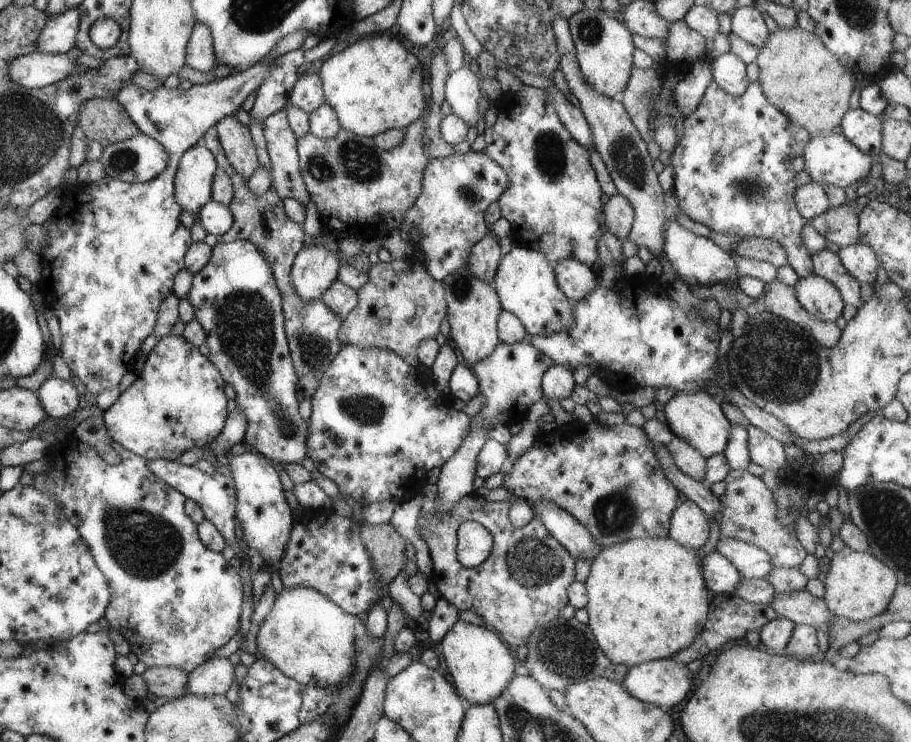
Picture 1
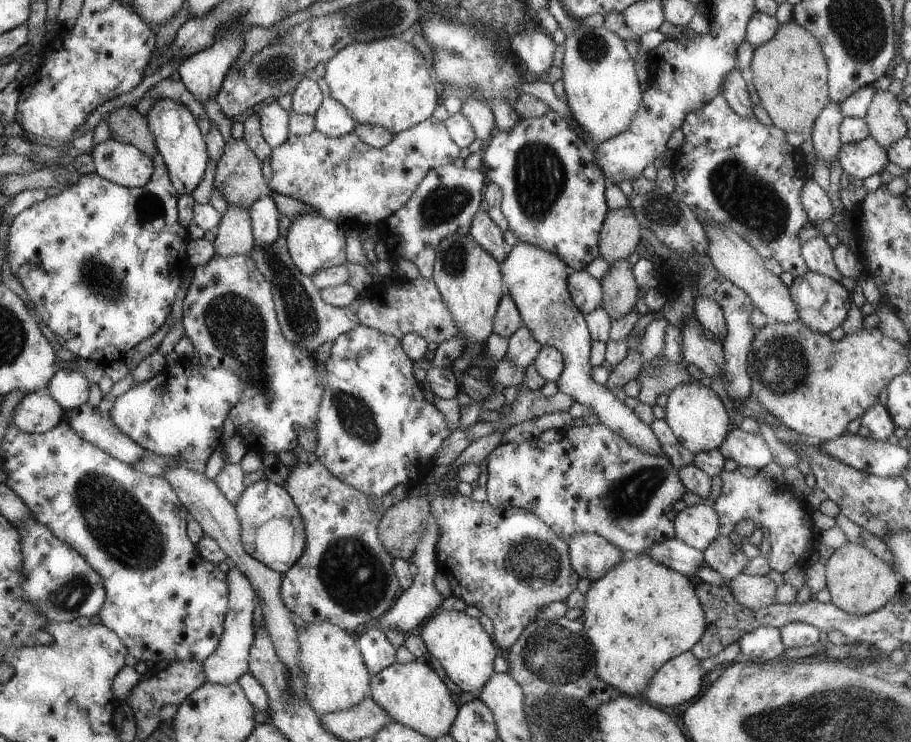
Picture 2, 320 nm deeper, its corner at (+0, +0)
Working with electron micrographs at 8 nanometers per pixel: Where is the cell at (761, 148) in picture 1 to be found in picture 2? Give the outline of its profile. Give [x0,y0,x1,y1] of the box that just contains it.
[670,94,809,279]

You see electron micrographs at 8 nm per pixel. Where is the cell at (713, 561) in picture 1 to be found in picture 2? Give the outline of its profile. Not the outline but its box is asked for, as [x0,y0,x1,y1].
[642,537,706,580]

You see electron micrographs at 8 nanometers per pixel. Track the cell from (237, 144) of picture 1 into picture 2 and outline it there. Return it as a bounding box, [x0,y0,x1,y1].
[213,138,271,209]

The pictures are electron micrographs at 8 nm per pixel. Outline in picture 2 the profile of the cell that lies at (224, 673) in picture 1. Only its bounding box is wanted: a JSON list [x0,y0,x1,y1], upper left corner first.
[204,565,256,683]

